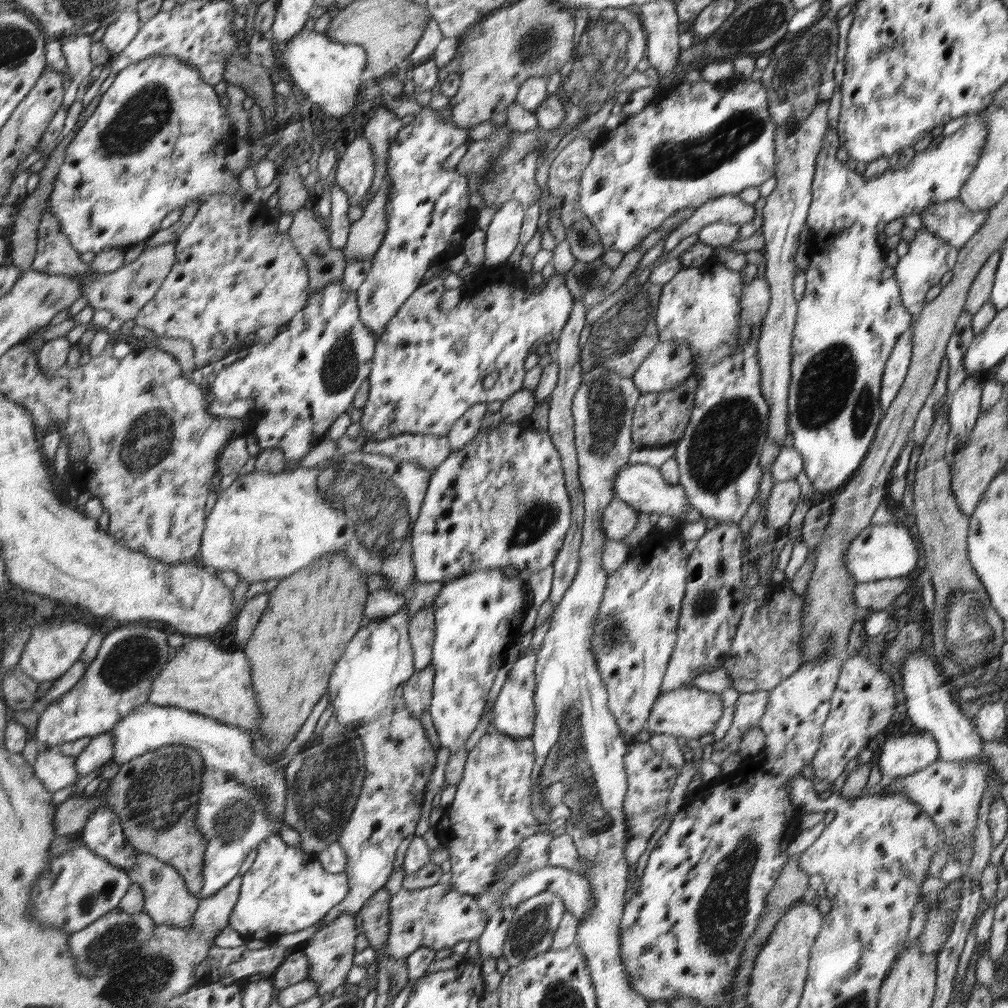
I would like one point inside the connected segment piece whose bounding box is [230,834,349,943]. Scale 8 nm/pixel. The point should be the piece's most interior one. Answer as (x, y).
(275, 900)

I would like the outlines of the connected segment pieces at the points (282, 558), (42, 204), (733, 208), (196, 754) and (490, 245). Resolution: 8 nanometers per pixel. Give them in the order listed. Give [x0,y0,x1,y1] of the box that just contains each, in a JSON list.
[[203,451,432,595],[10,91,107,274],[663,194,760,254],[56,744,210,899],[484,200,525,267]]

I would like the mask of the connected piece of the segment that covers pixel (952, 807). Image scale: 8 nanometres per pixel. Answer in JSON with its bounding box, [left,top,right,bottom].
[882,754,992,847]

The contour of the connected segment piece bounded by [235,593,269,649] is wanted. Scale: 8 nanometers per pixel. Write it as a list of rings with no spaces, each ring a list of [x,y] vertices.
[[[269,593],[254,595],[244,607],[238,610],[235,641],[240,648],[245,648],[259,623],[260,617],[266,610]]]

